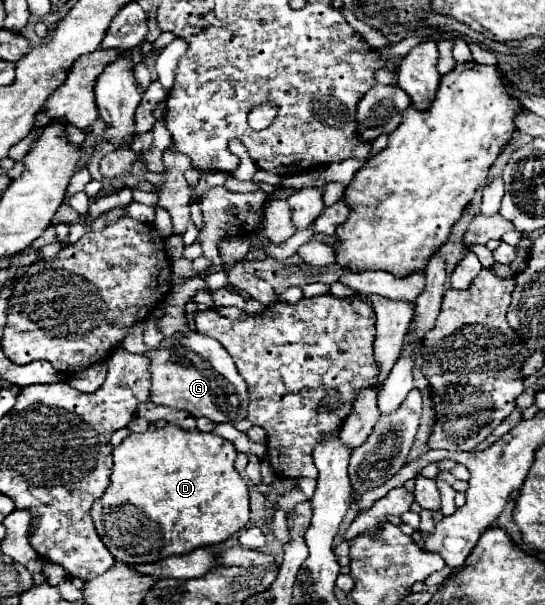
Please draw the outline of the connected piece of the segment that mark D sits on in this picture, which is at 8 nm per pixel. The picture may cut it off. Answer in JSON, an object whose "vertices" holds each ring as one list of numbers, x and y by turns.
{"vertices":[[167,424,163,428,155,428,155,430,147,430,143,434,131,434,127,436,119,446,113,448,113,472,111,472,111,482,107,486,107,490,103,492,103,496,99,496,93,506,91,506,91,518,95,524,95,530,99,534,99,538,103,540,103,544,107,546,107,550,113,554,115,560,125,562,129,566,137,566,137,564,147,564,147,562,157,562,161,558,167,556,175,556,175,554,189,554,191,550,199,548,199,546,213,546,219,542,225,542,229,536,233,536,235,532,243,530,245,524,249,522,249,496,247,496,247,484,241,478,241,474,235,470,233,460,237,456,237,450,231,442,225,442,219,436,213,434,205,434,205,432,185,432,173,424]]}

